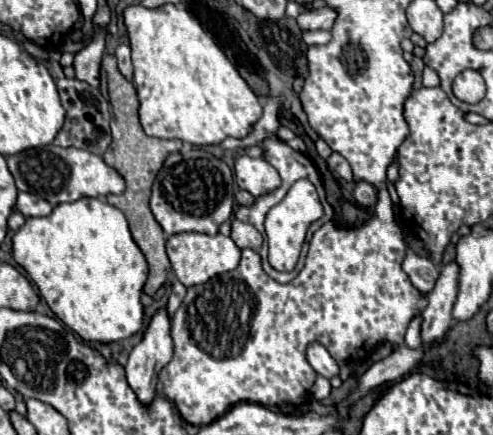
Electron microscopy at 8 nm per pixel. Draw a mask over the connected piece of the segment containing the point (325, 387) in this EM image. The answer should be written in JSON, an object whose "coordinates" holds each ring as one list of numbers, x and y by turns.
{"coordinates":[[317,377,317,381,315,381,315,385,313,385,313,389,311,389,310,394,315,397,315,399,325,399,325,397,329,397,329,393,331,393,331,385,329,385,329,379,325,379,325,377]]}

